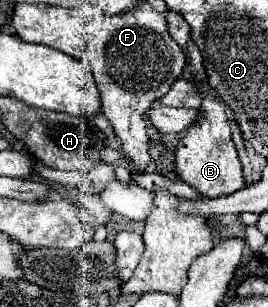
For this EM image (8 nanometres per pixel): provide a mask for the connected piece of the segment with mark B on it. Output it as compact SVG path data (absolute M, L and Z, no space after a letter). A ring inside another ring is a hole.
M197 87L197 91L203 99L199 109L199 119L193 123L193 127L185 131L175 151L179 177L199 193L235 193L245 185L245 181L243 181L241 163L235 151L235 143L231 141L225 105L219 97L213 97L207 89Z

